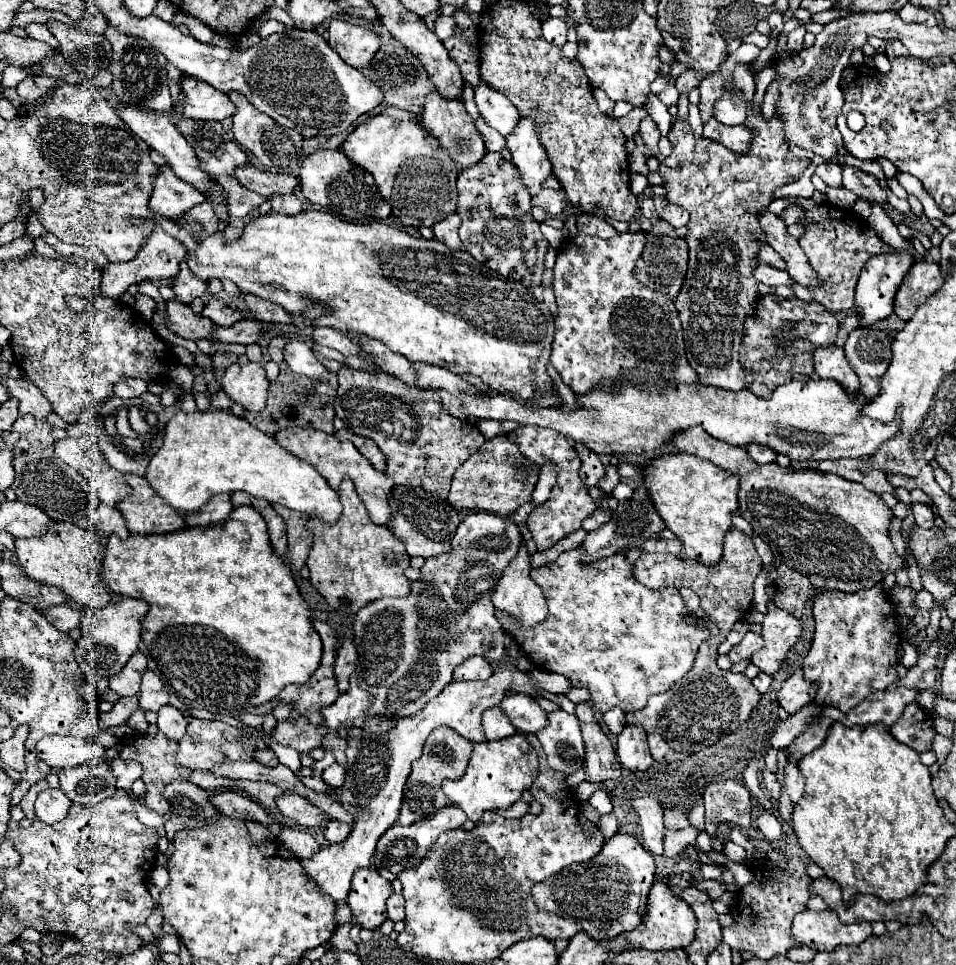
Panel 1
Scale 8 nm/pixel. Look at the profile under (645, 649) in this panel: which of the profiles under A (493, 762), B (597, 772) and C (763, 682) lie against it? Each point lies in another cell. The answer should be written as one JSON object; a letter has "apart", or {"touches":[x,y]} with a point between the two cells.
{"A":"apart","B":{"touches":[593,707]},"C":"apart"}

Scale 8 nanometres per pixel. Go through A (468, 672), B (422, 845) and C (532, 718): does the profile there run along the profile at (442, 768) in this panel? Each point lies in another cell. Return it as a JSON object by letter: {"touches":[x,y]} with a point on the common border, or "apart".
{"A":"apart","B":{"touches":[424,818]},"C":"apart"}

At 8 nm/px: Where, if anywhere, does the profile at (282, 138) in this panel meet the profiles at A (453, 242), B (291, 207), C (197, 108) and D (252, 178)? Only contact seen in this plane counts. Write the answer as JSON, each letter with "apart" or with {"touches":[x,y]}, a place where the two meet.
{"A":"apart","B":"apart","C":{"touches":[232,104]},"D":{"touches":[281,173]}}

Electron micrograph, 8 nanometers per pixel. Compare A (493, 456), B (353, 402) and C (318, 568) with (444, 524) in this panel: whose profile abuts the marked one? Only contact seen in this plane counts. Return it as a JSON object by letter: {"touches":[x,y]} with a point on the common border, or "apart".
{"A":{"touches":[453,506]},"B":{"touches":[423,489]},"C":{"touches":[400,540]}}

